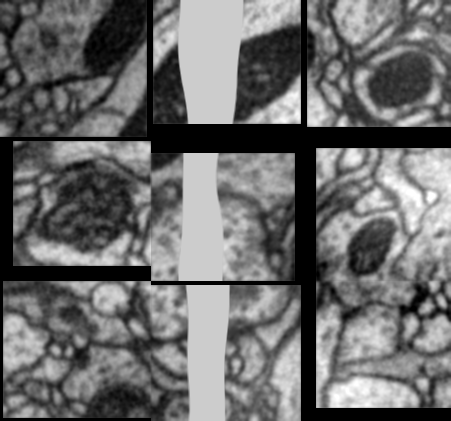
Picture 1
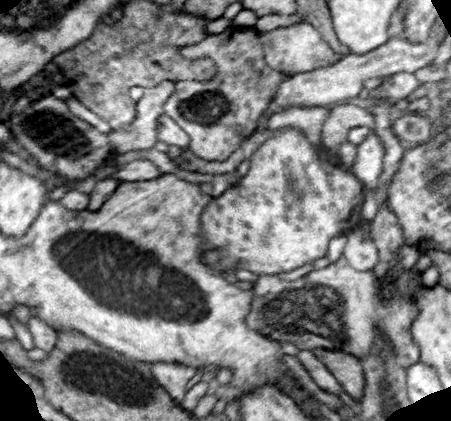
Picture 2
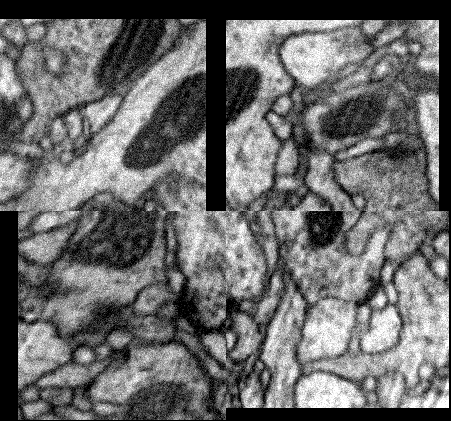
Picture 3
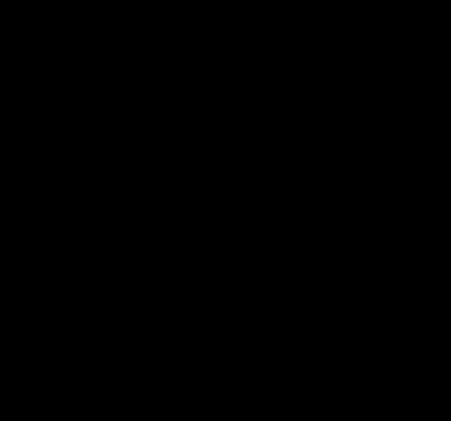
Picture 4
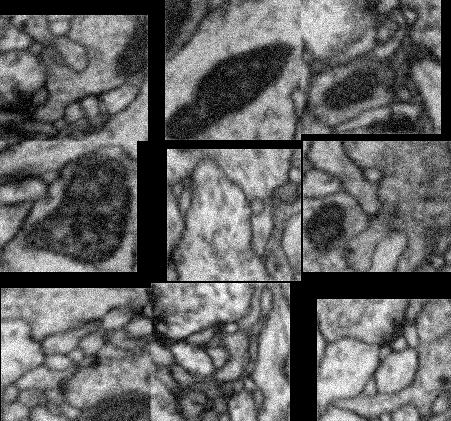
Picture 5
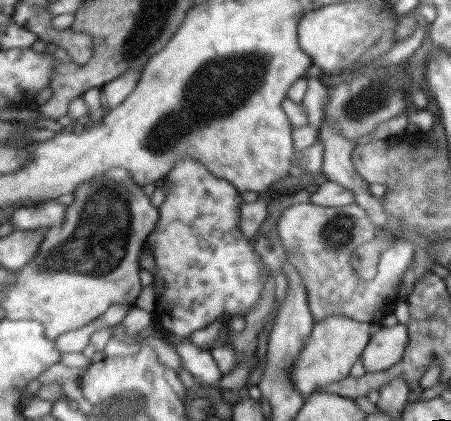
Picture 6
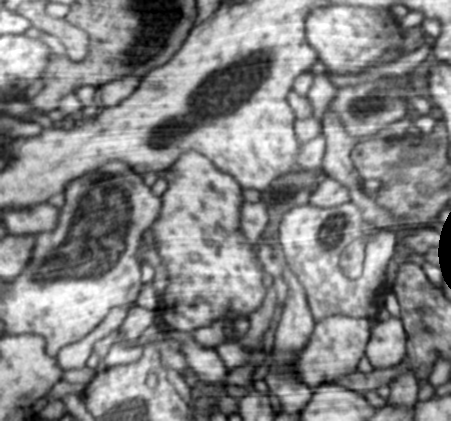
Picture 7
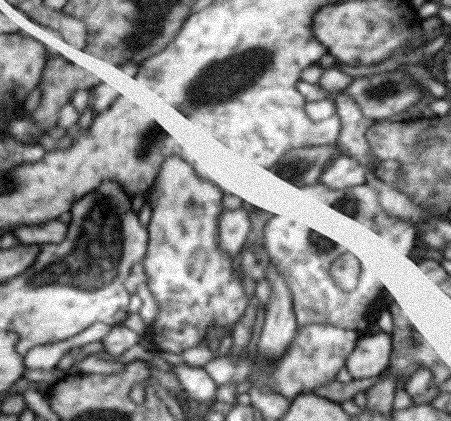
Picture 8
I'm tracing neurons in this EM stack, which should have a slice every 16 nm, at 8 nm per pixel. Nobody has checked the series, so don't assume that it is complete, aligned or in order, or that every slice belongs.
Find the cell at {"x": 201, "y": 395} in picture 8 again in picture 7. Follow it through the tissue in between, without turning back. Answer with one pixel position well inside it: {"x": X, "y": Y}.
{"x": 206, "y": 362}

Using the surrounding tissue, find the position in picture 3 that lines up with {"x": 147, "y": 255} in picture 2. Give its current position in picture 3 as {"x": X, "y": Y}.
{"x": 192, "y": 135}

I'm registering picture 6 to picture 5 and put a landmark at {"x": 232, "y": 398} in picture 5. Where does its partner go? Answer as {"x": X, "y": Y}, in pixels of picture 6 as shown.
{"x": 238, "y": 406}

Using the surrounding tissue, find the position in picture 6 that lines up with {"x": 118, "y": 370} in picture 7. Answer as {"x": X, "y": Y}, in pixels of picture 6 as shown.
{"x": 115, "y": 362}

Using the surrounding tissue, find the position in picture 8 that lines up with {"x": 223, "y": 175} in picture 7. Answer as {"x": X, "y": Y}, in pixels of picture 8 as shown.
{"x": 204, "y": 183}

